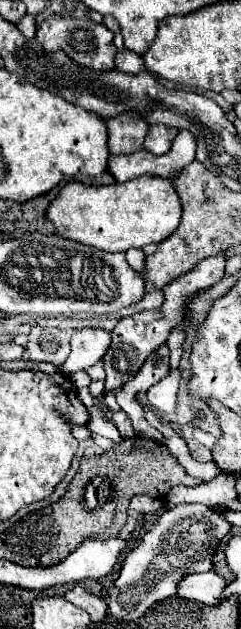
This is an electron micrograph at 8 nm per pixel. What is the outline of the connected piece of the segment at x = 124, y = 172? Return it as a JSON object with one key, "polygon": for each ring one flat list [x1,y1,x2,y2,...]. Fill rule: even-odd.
{"polygon":[[178,131,170,151,164,155,154,155,148,149,140,149,132,155,112,155,108,169,118,183,126,183,140,175,156,175,164,179,174,179,174,175,194,161,196,139,190,131]]}

